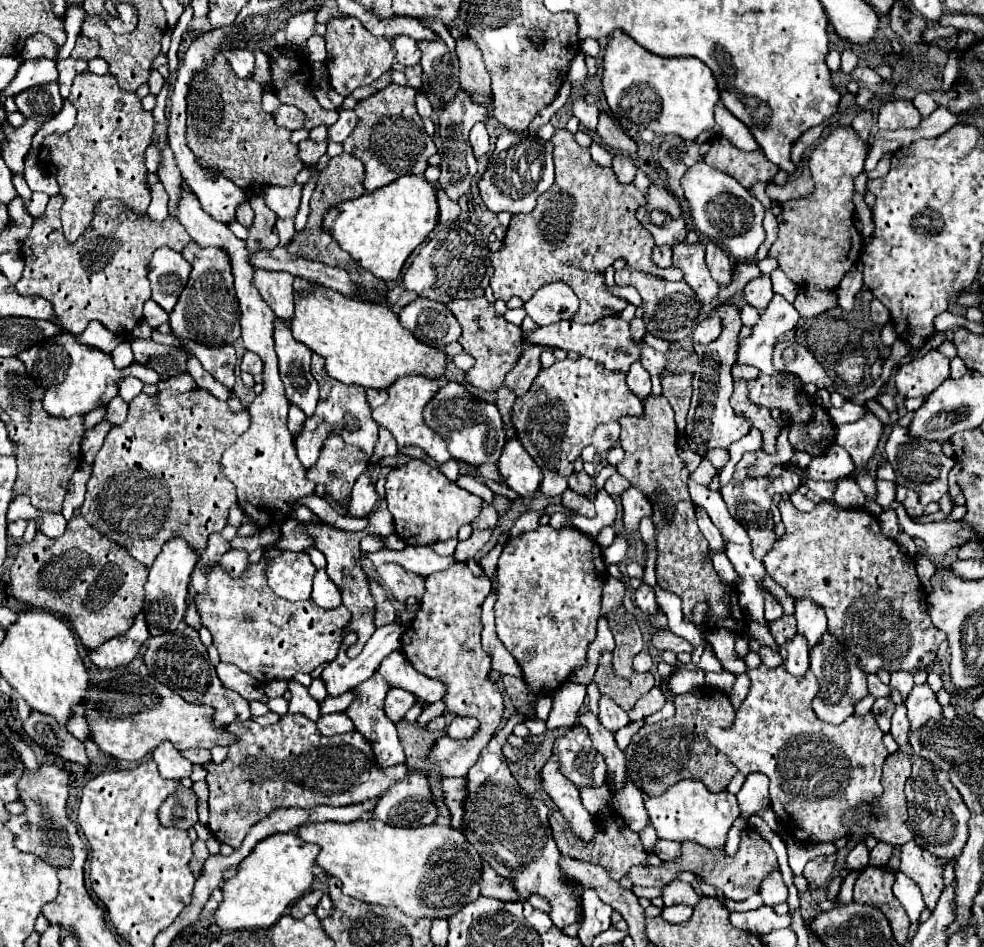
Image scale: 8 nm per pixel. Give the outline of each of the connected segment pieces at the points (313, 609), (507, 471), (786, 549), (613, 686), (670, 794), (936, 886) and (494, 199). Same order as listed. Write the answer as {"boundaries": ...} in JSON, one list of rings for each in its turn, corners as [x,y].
{"boundaries":[[[[278,549],[264,551],[262,559],[248,563],[238,579],[230,577],[218,563],[206,575],[206,591],[194,595],[202,625],[212,633],[220,661],[236,665],[260,685],[274,679],[290,681],[300,671],[312,673],[318,665],[334,661],[340,637],[350,627],[350,613],[344,605],[338,609],[320,609],[312,601],[292,603],[280,599],[266,581],[266,567],[278,555]]],[[[516,437],[508,439],[498,459],[498,471],[506,485],[520,497],[532,497],[540,487],[540,467]]],[[[782,499],[778,507],[786,533],[776,539],[772,551],[764,557],[764,567],[776,583],[780,583],[790,597],[810,595],[824,609],[828,631],[834,637],[840,637],[840,643],[860,657],[860,667],[866,673],[876,673],[880,669],[890,673],[914,671],[930,665],[936,659],[938,645],[946,637],[928,617],[926,593],[916,575],[914,559],[904,555],[896,541],[882,535],[878,519],[862,507],[844,509],[828,501],[820,501],[810,513],[800,513],[790,499]]],[[[603,650],[599,659],[598,669],[596,669],[594,679],[600,687],[602,695],[610,695],[616,705],[620,705],[624,711],[632,709],[634,703],[648,693],[646,689],[654,687],[654,677],[652,673],[640,673],[632,675],[630,679],[620,679],[614,673],[612,667],[612,652]]],[[[684,779],[666,789],[658,797],[644,795],[644,807],[660,839],[670,839],[670,841],[690,839],[704,845],[706,849],[722,847],[726,843],[728,829],[740,817],[740,809],[734,795],[730,795],[728,791],[712,793],[704,787],[704,783],[694,779]]],[[[910,841],[900,847],[900,871],[906,873],[922,891],[926,909],[934,909],[936,901],[944,889],[942,871],[946,867],[946,859],[934,857],[916,841]]],[[[506,131],[496,139],[496,149],[490,155],[488,169],[478,181],[478,191],[484,205],[492,213],[500,211],[530,213],[536,205],[536,197],[540,197],[540,193],[546,193],[552,181],[554,181],[552,143]]]]}

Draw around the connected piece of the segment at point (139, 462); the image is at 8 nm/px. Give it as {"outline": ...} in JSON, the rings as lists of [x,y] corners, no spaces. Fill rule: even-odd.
{"outline":[[[164,389],[154,401],[140,393],[128,403],[128,417],[122,425],[114,427],[96,453],[94,471],[88,481],[86,501],[80,507],[80,515],[96,527],[102,535],[108,535],[118,545],[124,545],[128,553],[150,567],[162,545],[172,537],[184,537],[196,553],[206,549],[208,535],[220,533],[228,523],[228,509],[236,503],[236,487],[220,473],[222,453],[248,429],[248,411],[232,411],[228,403],[218,401],[204,389],[178,393]]]}

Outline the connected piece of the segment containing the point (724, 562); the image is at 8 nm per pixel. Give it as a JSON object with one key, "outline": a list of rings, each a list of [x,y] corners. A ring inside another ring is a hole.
{"outline":[[[725,553],[712,554],[712,562],[716,573],[723,583],[731,586],[737,585],[739,577]]]}

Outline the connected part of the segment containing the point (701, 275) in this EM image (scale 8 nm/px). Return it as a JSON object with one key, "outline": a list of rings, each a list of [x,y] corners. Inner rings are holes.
{"outline":[[[678,243],[674,245],[674,257],[672,263],[674,267],[684,271],[684,281],[696,291],[702,303],[712,301],[718,295],[718,283],[712,281],[708,267],[704,263],[704,243]]]}

